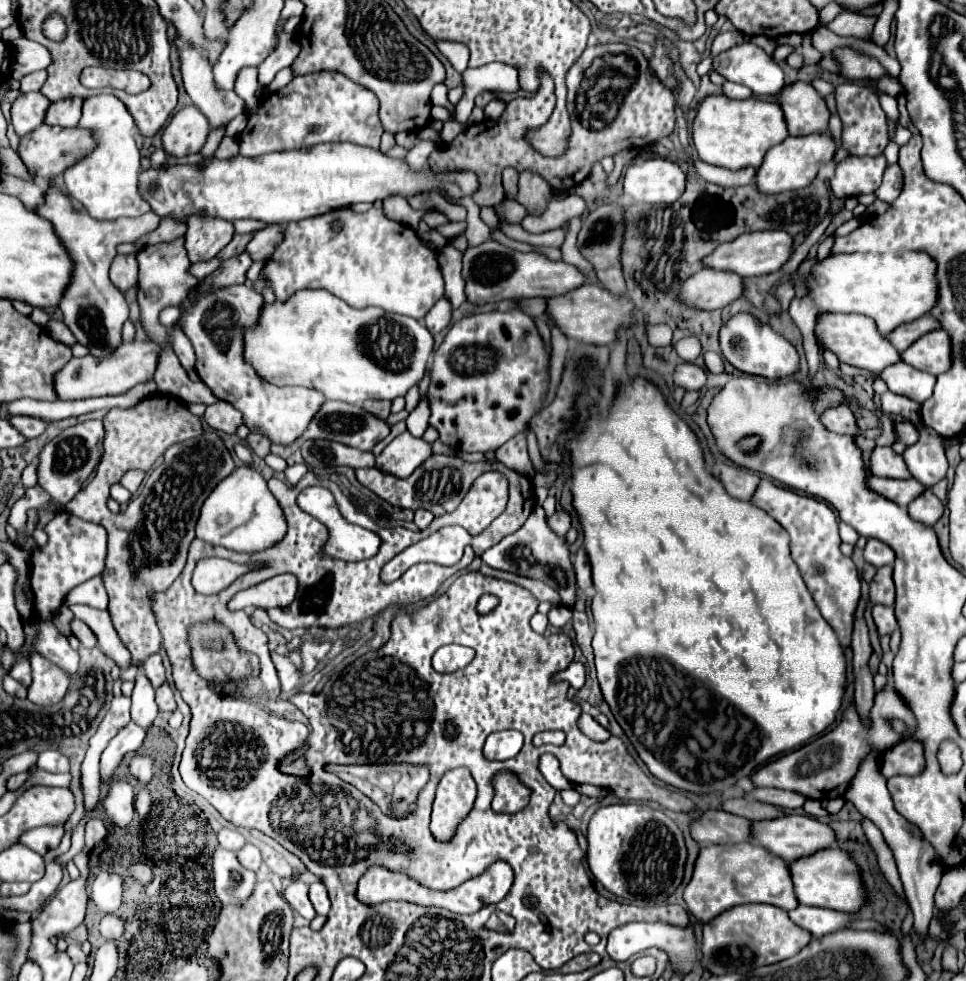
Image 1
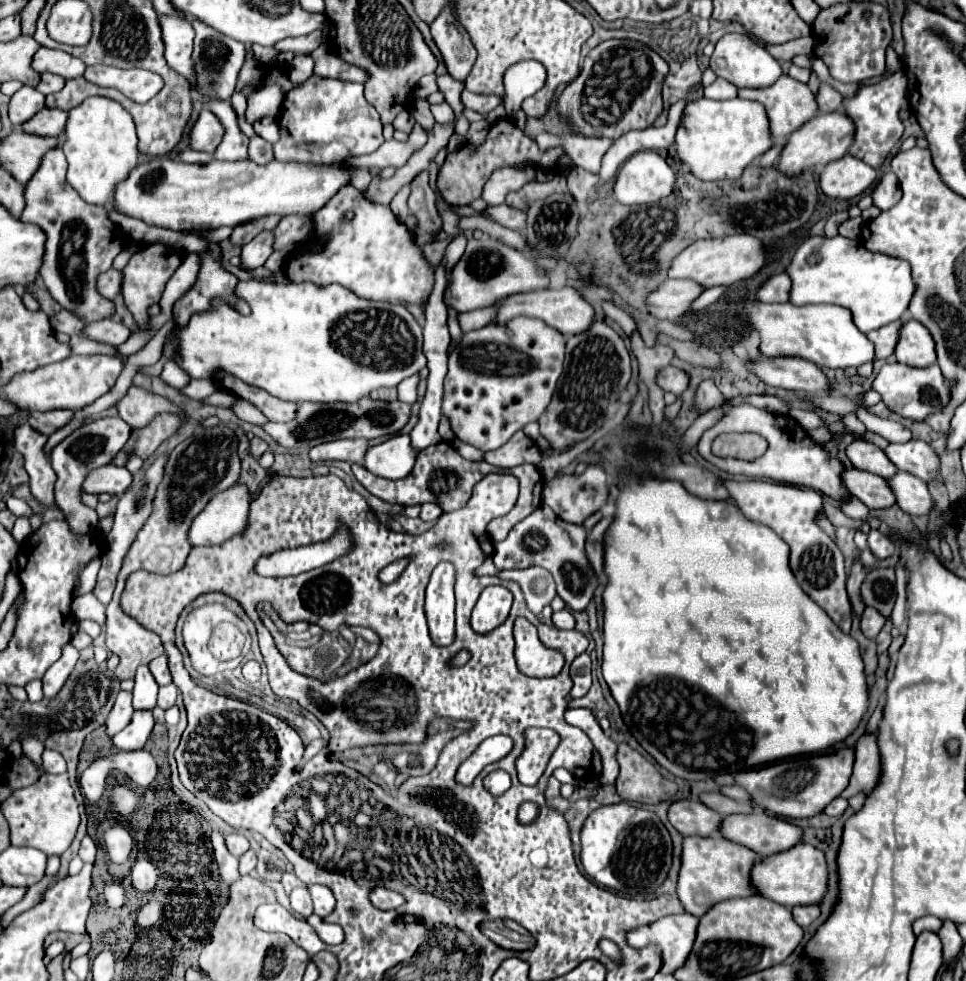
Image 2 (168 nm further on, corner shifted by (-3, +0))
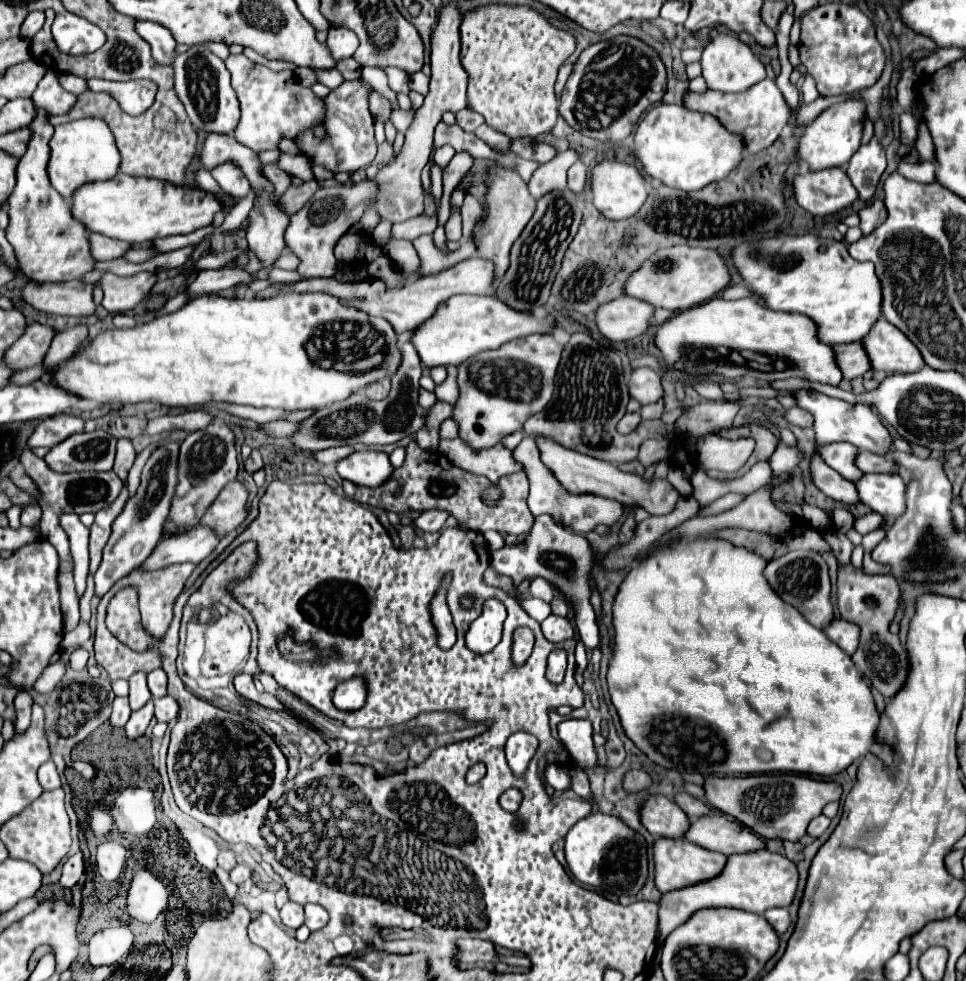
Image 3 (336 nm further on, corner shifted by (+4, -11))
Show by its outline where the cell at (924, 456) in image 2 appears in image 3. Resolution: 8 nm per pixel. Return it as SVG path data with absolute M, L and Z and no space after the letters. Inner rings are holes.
M858 452L856 456L856 464L860 466L862 472L872 472L872 474L898 474L900 468L894 460L872 454L872 452Z

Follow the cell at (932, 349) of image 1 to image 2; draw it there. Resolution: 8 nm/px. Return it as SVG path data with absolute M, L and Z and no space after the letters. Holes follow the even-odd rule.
M905 319L895 345L895 359L909 367L929 367L937 361L935 341L927 329L915 319Z

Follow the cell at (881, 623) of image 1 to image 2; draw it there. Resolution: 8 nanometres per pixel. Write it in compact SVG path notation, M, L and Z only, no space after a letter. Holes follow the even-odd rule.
M865 607L863 609L863 615L861 615L861 633L867 637L867 639L875 639L877 633L881 631L885 623L885 617L877 611L877 609L871 609L871 607Z

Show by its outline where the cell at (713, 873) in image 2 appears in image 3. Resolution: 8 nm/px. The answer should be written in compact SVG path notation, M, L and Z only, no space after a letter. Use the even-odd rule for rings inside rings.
M680 838L680 840L656 840L656 844L654 844L656 886L658 886L658 890L662 894L678 890L678 888L694 886L698 882L706 882L706 880L712 880L712 878L720 876L726 862L728 862L728 858L724 854L704 850L704 848L688 842L686 838Z

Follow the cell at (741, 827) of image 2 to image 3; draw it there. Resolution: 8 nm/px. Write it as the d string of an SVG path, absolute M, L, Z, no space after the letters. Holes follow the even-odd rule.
M714 810L712 814L694 820L692 828L686 832L684 838L706 850L722 852L726 856L756 852L766 848L766 842L760 836L756 836L738 820L726 816L720 810Z

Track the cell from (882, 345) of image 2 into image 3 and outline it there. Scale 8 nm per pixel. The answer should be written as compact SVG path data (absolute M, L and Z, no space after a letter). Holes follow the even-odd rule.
M862 342L838 344L836 346L836 360L840 364L844 378L858 378L872 368L870 358L868 358Z

